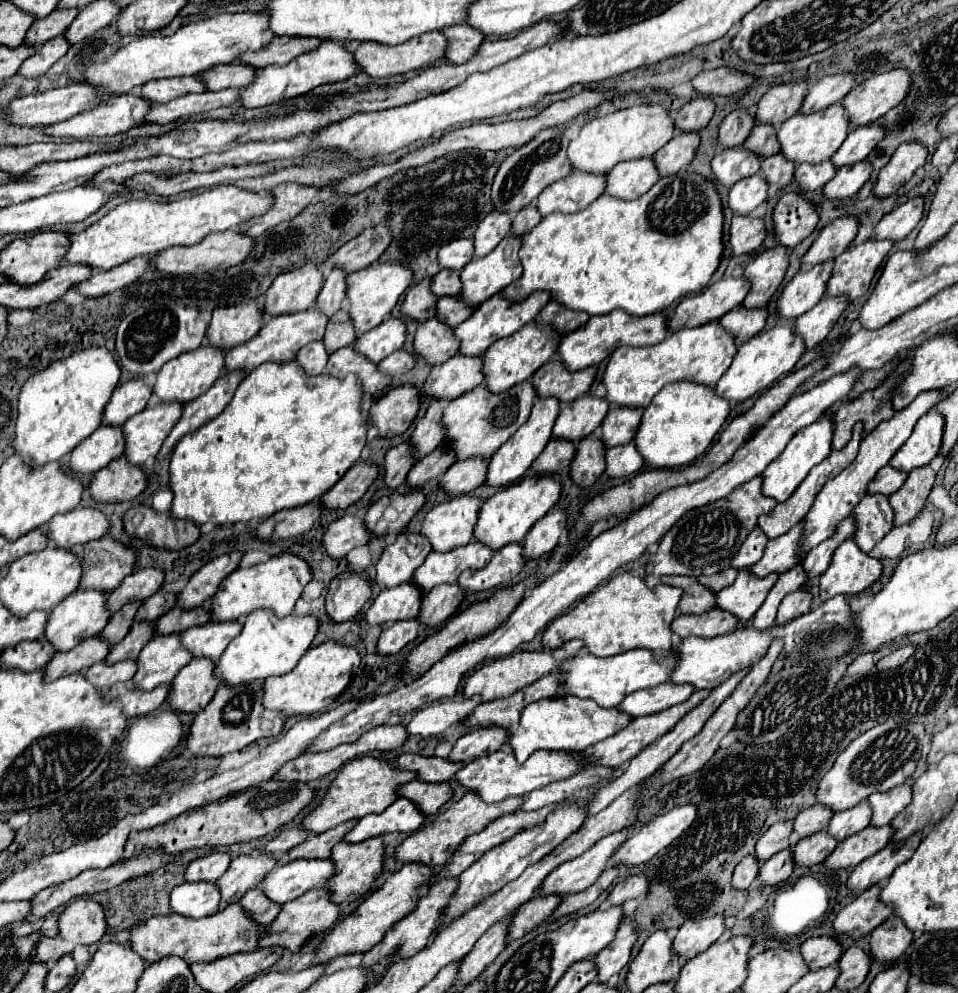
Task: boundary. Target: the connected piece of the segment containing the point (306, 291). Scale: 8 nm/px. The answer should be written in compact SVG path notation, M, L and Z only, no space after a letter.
M305 263L299 269L281 273L267 291L263 307L265 317L297 313L313 307L323 281L323 271L315 263Z

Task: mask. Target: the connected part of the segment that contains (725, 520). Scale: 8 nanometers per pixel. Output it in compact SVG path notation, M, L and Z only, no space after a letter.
M761 477L747 481L733 489L725 499L713 501L705 507L697 507L683 515L659 541L659 549L653 557L653 573L663 575L715 575L731 565L745 537L757 527L757 519L763 513L775 509L775 499L761 495Z

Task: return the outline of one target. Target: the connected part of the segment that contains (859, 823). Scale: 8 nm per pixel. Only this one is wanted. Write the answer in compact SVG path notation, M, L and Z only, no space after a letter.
M861 801L859 805L851 807L851 809L837 811L837 813L833 815L827 831L829 831L835 839L843 841L843 839L847 839L849 835L859 833L861 829L865 829L865 827L869 825L871 815L873 815L873 811L869 811L869 803Z

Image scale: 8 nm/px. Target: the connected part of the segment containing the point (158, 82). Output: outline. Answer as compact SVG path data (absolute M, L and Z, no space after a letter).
M185 77L185 79L155 79L141 87L139 97L151 101L151 103L167 103L175 97L187 95L187 93L203 93L205 87L197 77Z

